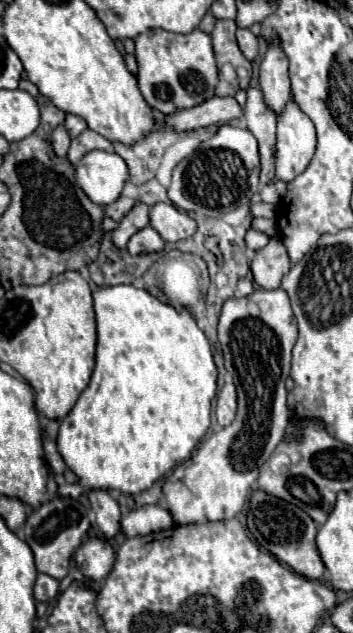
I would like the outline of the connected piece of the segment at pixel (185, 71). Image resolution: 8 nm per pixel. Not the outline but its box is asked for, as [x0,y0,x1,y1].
[136,29,218,115]

